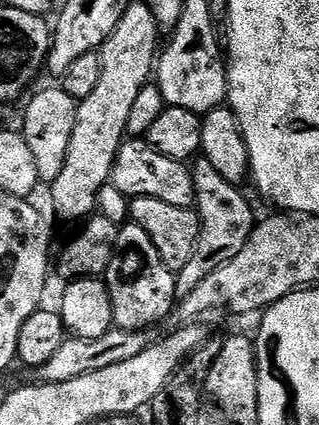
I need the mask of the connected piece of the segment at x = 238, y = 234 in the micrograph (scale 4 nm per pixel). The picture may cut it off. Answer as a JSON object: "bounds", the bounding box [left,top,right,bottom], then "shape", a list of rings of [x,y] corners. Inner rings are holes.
{"bounds":[175,158,257,300],"shape":[[[202,158],[194,161],[191,168],[193,174],[193,186],[195,187],[194,207],[199,214],[199,233],[197,234],[197,246],[193,246],[193,255],[181,271],[175,273],[175,294],[179,300],[189,298],[217,266],[225,266],[229,258],[241,254],[249,234],[257,223],[257,215],[251,209],[249,201],[243,197],[243,188],[225,182],[221,174],[213,167],[213,162]]]}

